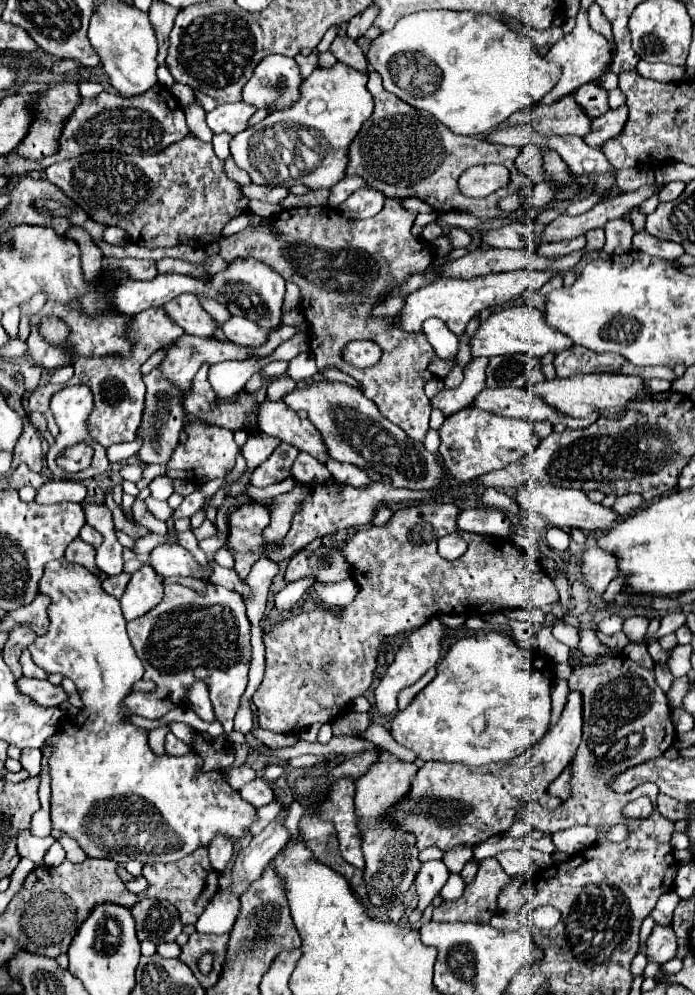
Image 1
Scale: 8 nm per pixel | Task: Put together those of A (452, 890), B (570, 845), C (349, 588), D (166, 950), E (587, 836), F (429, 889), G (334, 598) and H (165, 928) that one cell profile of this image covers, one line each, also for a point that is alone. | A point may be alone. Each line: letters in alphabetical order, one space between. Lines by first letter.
A
B E
C G
D
F
H

